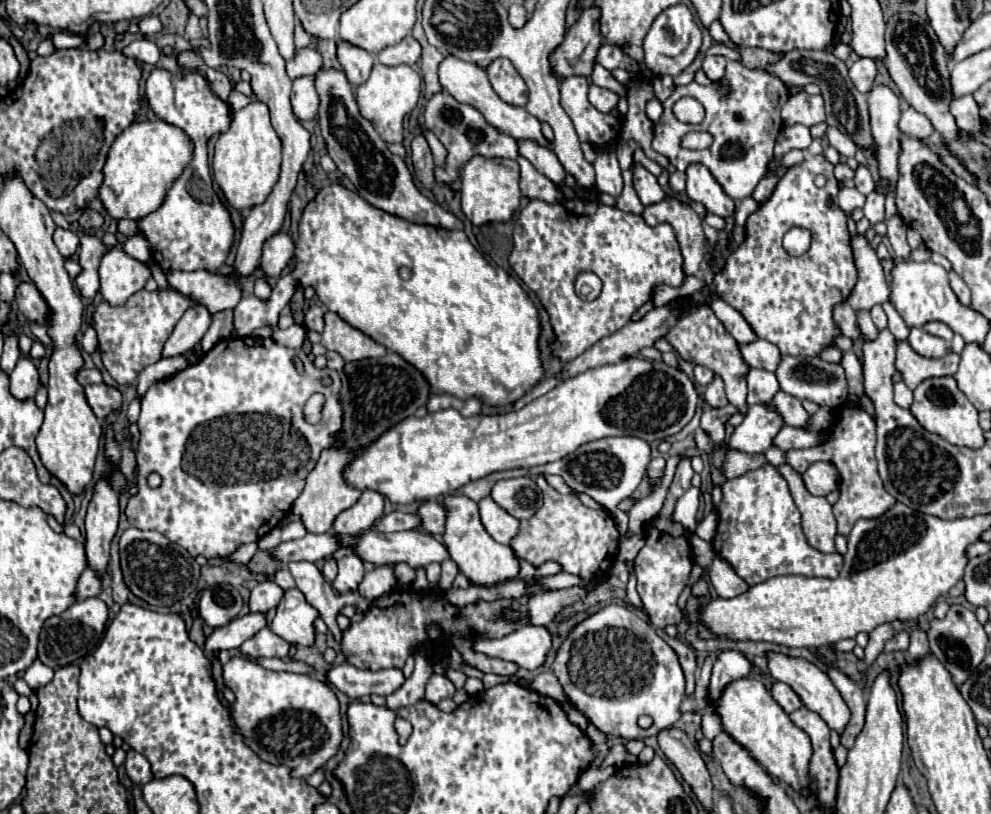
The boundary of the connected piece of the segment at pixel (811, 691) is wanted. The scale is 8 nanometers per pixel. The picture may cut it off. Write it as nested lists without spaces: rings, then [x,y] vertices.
[[[771,653],[769,655],[769,671],[777,681],[787,683],[789,687],[793,687],[793,691],[799,695],[801,703],[819,713],[819,717],[829,725],[829,729],[835,729],[837,733],[843,733],[849,719],[851,719],[851,711],[847,709],[847,703],[843,701],[841,693],[837,691],[837,687],[831,683],[829,675],[825,671],[821,671],[817,665],[805,661],[805,659],[797,659],[797,657],[787,657],[781,653]]]

